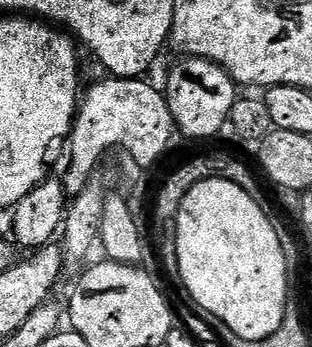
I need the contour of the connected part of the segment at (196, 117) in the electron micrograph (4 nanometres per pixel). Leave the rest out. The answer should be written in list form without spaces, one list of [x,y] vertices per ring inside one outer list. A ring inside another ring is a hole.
[[[190,57],[179,58],[180,62],[168,73],[166,96],[170,115],[176,128],[184,137],[212,137],[229,124],[231,108],[238,98],[238,86],[224,68],[210,59]]]

